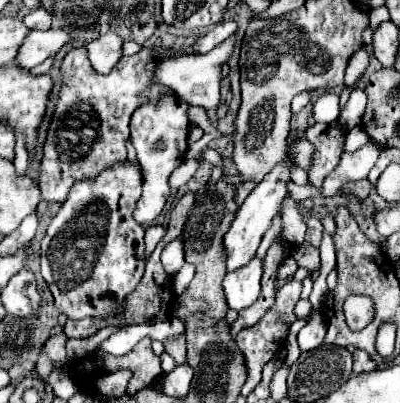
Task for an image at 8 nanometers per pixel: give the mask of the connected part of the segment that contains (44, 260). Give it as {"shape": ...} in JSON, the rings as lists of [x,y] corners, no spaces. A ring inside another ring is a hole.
{"shape":[[[129,161],[119,163],[119,165],[115,165],[113,169],[103,171],[97,179],[93,179],[93,181],[81,181],[81,183],[77,183],[75,187],[71,187],[71,191],[69,191],[69,195],[67,195],[67,201],[61,205],[59,213],[57,213],[55,219],[51,221],[51,225],[49,225],[49,229],[47,229],[47,235],[45,235],[45,239],[41,241],[41,275],[43,275],[43,279],[47,281],[47,285],[49,285],[51,293],[53,293],[53,297],[55,297],[55,307],[57,307],[59,313],[63,313],[67,319],[105,317],[105,315],[109,315],[109,313],[113,313],[113,311],[117,309],[117,305],[115,305],[117,301],[123,301],[123,299],[125,299],[129,293],[133,293],[135,287],[139,285],[139,281],[141,281],[141,277],[143,277],[143,273],[145,273],[145,261],[147,261],[147,257],[145,257],[145,245],[143,245],[145,229],[133,219],[135,203],[137,203],[139,197],[141,197],[141,183],[143,183],[143,181],[141,181],[139,171],[137,171]]]}

